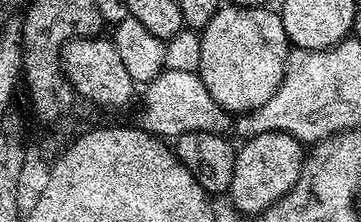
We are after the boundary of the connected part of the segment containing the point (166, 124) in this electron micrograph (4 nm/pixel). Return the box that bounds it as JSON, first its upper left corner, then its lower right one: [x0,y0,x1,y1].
[138,70,222,138]

